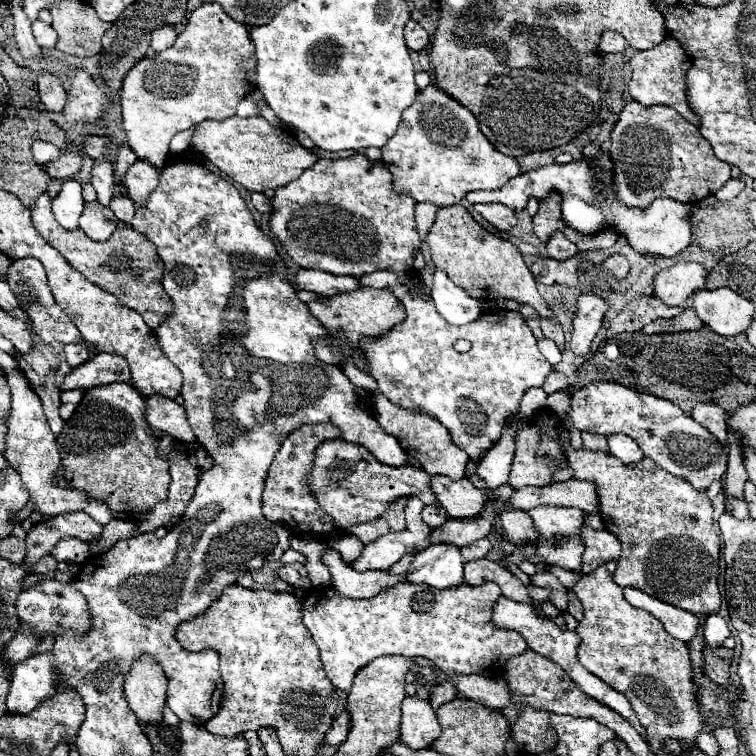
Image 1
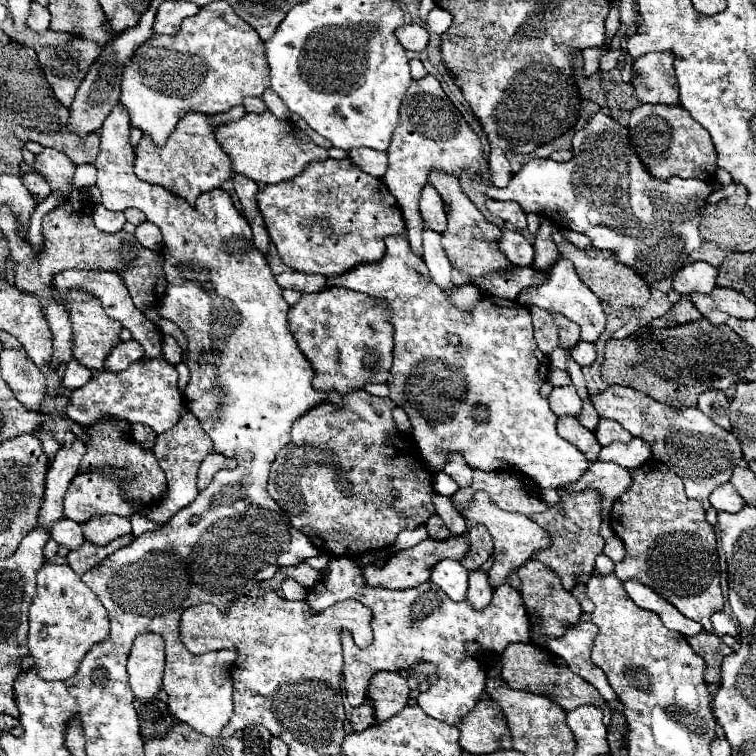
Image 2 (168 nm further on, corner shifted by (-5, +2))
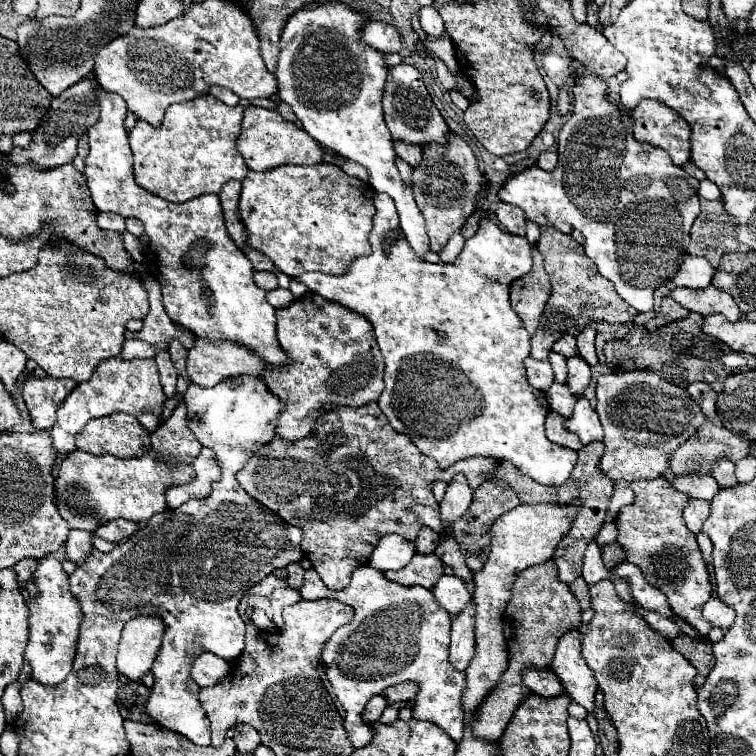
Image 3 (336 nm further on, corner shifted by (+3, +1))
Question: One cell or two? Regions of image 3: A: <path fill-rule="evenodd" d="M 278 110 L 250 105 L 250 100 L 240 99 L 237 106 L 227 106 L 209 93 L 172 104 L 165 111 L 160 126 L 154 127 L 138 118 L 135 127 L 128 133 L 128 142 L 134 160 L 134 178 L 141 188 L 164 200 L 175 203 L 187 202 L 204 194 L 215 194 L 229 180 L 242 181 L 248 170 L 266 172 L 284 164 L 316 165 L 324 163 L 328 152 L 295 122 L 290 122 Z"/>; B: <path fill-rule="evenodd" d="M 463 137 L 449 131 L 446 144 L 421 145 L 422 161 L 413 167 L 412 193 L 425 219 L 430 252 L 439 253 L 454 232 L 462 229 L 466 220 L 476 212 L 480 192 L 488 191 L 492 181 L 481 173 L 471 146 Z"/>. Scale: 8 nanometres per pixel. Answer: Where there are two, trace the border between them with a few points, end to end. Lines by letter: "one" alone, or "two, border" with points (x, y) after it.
A: two, border (249, 105), (242, 110), (240, 131), (235, 142), (235, 147), (248, 169)
B: one

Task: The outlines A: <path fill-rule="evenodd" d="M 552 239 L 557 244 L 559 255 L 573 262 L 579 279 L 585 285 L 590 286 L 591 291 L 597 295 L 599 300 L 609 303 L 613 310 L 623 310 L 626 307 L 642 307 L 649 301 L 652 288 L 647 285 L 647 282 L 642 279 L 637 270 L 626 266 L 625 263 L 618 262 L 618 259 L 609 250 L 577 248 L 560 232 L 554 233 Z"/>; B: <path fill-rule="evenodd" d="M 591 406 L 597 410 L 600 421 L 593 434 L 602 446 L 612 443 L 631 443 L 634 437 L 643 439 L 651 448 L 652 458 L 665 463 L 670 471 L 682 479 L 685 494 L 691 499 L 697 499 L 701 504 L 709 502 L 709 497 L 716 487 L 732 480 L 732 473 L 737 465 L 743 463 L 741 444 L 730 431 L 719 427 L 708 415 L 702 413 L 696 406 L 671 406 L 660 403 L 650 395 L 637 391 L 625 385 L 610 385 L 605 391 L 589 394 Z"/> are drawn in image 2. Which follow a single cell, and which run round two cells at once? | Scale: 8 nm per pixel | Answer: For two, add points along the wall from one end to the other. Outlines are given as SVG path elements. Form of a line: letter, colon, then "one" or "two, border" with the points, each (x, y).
A: one
B: two, border (600, 418), (616, 420), (633, 437)

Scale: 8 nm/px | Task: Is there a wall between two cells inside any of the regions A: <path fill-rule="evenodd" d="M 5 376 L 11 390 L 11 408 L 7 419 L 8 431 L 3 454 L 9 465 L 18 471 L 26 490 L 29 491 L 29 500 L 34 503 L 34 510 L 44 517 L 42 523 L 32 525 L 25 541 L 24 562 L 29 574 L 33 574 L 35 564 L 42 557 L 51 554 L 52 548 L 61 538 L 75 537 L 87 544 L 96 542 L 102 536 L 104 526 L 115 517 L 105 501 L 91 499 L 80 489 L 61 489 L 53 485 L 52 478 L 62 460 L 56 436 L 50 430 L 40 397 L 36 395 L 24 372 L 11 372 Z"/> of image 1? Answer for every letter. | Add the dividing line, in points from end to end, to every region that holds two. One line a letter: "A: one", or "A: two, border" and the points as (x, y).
A: two, border (44, 518), (68, 512), (83, 511), (103, 526)

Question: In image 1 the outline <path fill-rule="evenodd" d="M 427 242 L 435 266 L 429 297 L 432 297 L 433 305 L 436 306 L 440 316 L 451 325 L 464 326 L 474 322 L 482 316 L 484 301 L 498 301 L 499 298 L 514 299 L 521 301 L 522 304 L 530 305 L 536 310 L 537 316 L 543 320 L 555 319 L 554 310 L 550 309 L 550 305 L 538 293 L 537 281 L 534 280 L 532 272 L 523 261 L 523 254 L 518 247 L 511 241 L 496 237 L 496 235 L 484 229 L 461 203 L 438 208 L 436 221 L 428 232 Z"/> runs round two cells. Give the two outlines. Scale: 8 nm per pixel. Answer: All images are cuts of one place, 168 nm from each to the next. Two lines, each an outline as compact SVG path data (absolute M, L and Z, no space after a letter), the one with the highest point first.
M461 203L438 208L436 221L428 232L427 242L435 268L443 269L451 281L464 289L468 295L483 301L498 301L499 298L514 299L515 301L521 301L522 304L530 305L536 310L537 316L543 320L555 319L554 310L550 309L550 305L538 293L537 281L534 280L532 272L523 261L523 254L518 247L511 241L496 237L496 235L484 229Z
M433 268L433 282L429 292L440 316L451 325L464 326L482 316L484 301L468 295L458 287L443 269Z

